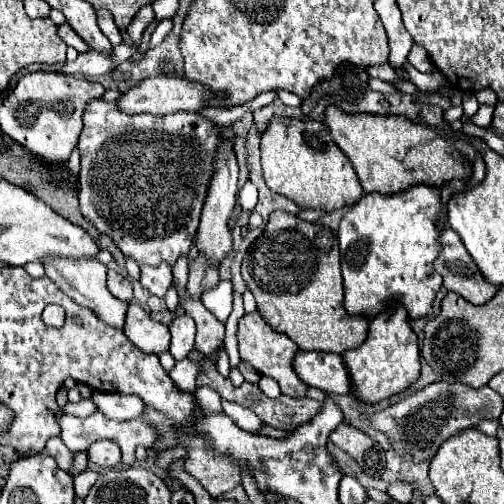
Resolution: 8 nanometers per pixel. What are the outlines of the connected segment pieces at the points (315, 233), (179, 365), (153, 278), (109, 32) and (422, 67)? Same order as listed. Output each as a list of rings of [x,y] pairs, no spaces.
[[[286,212],[270,214],[264,234],[256,240],[256,244],[248,250],[248,254],[242,260],[242,276],[256,298],[258,312],[262,314],[266,324],[272,330],[282,332],[290,340],[294,340],[300,350],[324,350],[344,354],[352,348],[358,348],[368,336],[368,320],[362,320],[362,316],[351,317],[342,308],[344,288],[340,272],[338,238],[336,232],[332,232],[330,228],[304,222]]]
[[[184,358],[184,360],[176,362],[176,366],[174,366],[172,372],[170,372],[170,378],[176,382],[176,386],[178,386],[180,390],[194,392],[194,390],[196,390],[198,372],[202,372],[202,364],[200,364],[200,362],[194,362],[194,360],[190,360],[190,358]]]
[[[168,264],[158,266],[140,266],[140,284],[150,294],[164,298],[168,286],[172,284],[172,268]]]
[[[96,10],[96,16],[98,16],[98,26],[102,30],[102,34],[116,46],[122,42],[122,36],[120,36],[120,30],[116,28],[114,20],[112,20],[112,14],[108,10]]]
[[[418,44],[412,46],[412,52],[408,54],[408,62],[420,72],[430,72],[434,68],[434,64],[428,58],[428,52],[422,46],[418,46]]]

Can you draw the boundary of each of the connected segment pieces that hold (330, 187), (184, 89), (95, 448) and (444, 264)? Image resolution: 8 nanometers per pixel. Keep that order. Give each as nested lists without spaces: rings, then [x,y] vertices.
[[[278,116],[262,132],[260,150],[266,186],[272,192],[290,198],[304,210],[322,210],[324,214],[330,214],[354,204],[364,192],[354,166],[334,144],[322,122]]]
[[[156,76],[156,78],[146,78],[144,82],[140,82],[138,86],[126,90],[120,94],[120,98],[116,100],[118,110],[126,112],[126,114],[174,114],[178,110],[186,110],[186,112],[196,112],[200,108],[204,108],[204,100],[208,98],[208,90],[200,84],[188,82],[188,80],[180,80],[180,78],[172,78],[172,76]]]
[[[98,440],[86,450],[90,462],[98,466],[118,466],[120,464],[120,448],[112,440]]]
[[[448,228],[442,230],[440,242],[442,252],[436,258],[434,268],[444,278],[444,286],[450,292],[464,296],[472,304],[488,302],[498,292],[498,288],[494,288],[494,284],[486,284],[486,278],[482,272],[478,272],[474,260],[470,260],[460,236]]]

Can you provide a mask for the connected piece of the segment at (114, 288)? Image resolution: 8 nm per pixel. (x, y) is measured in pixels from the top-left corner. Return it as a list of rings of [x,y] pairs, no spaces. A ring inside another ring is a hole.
[[[108,270],[108,290],[118,296],[120,300],[124,302],[130,302],[132,300],[132,286],[130,286],[130,280],[120,276],[116,270]]]

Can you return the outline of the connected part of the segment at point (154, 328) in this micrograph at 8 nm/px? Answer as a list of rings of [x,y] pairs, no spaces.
[[[130,304],[124,334],[146,354],[162,354],[170,348],[168,326],[152,320],[138,304]]]

